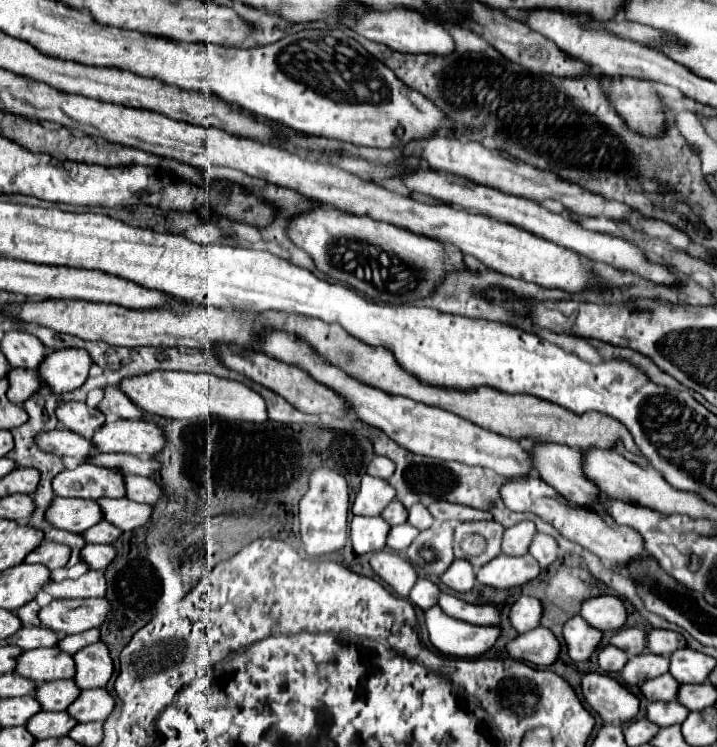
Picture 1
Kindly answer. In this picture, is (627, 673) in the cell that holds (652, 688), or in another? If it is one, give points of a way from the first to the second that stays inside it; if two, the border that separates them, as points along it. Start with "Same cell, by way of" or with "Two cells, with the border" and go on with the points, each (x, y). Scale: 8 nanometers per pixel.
Two cells, with the border (638, 688), (647, 679), (659, 677), (659, 675), (664, 675), (669, 672)

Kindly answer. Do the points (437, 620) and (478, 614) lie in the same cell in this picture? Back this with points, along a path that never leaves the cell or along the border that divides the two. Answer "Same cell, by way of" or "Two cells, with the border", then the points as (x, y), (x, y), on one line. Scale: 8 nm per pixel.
Two cells, with the border (438, 604), (439, 607), (447, 615), (450, 615), (455, 619), (461, 619), (461, 621), (466, 621), (467, 623), (472, 623), (473, 625), (499, 626)

